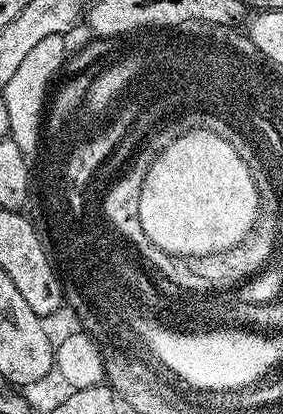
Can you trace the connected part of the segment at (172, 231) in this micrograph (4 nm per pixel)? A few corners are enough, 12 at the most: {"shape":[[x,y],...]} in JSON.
{"shape":[[227,140],[161,150],[172,183],[142,185],[141,236],[174,257],[228,254],[260,198]]}

